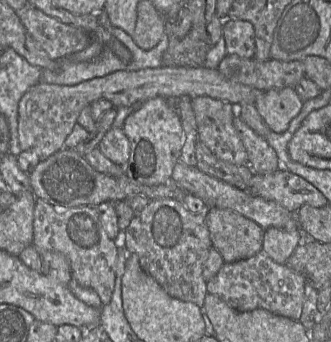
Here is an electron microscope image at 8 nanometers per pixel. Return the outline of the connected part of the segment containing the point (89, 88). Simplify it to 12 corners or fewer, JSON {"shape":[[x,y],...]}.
{"shape":[[204,65],[120,70],[73,86],[38,83],[20,99],[22,151],[64,147],[82,109],[155,97],[234,106],[263,91]]}

